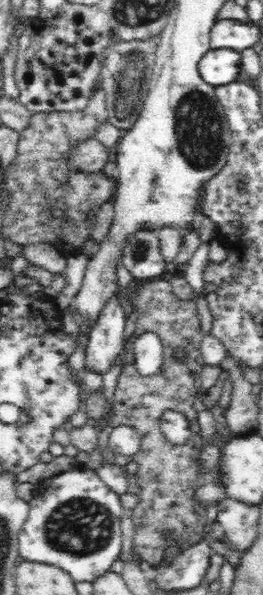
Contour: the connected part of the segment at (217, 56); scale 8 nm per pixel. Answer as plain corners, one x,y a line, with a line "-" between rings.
234,49
209,50
200,62
201,78
215,87
236,82
243,77
241,57
241,52

